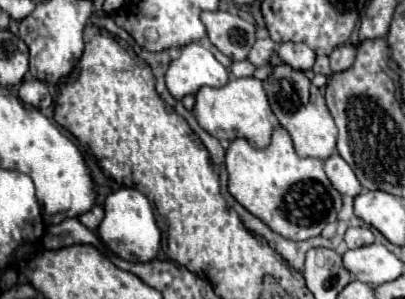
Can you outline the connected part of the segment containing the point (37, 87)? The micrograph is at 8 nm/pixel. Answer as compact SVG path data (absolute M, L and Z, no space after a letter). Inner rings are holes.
M26 79L22 81L18 89L18 97L36 109L48 109L52 105L52 95L48 91L48 85L38 79Z

